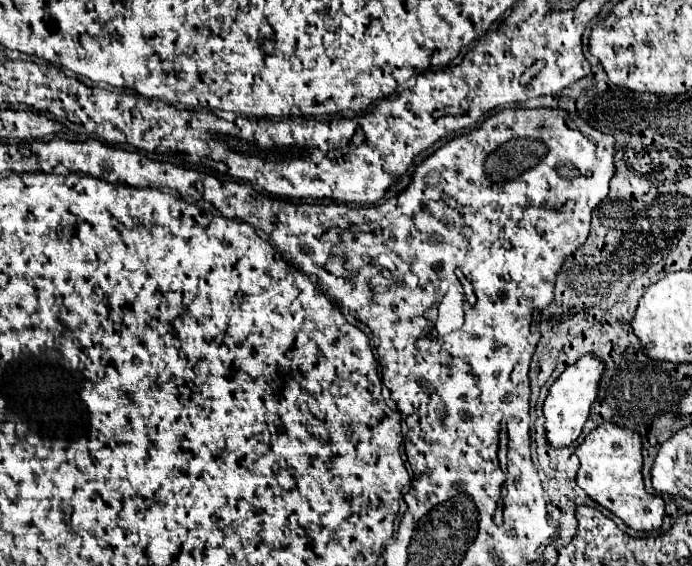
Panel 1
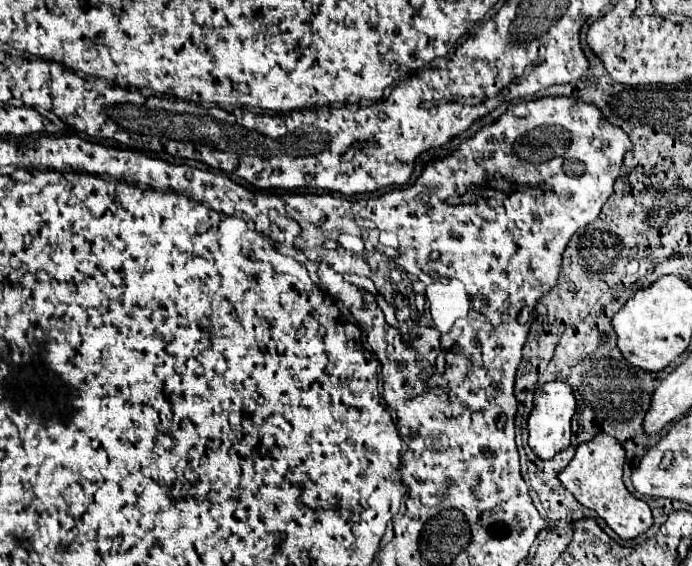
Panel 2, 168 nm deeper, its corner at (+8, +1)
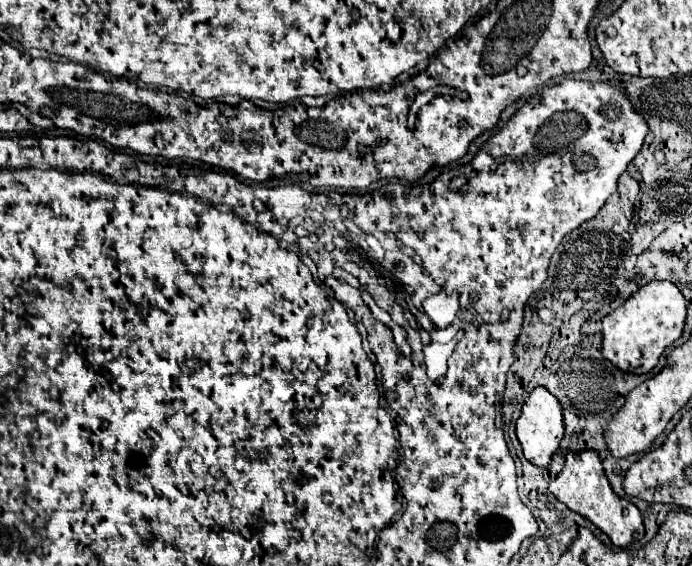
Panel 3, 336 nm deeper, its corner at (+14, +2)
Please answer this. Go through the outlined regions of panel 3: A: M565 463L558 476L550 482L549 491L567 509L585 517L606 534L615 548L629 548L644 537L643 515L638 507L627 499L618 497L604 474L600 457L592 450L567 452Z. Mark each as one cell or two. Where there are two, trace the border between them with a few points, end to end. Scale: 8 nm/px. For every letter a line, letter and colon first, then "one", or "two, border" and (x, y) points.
A: one

